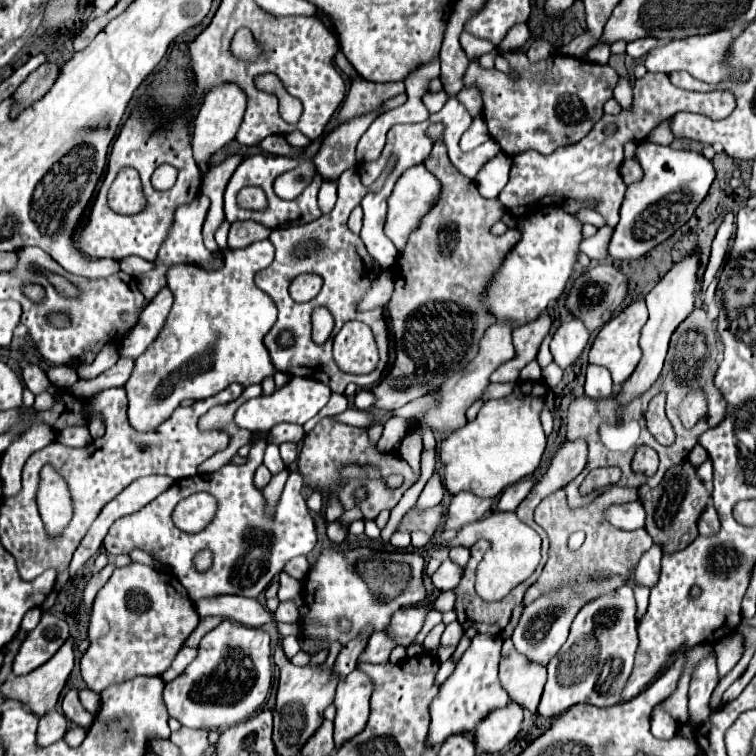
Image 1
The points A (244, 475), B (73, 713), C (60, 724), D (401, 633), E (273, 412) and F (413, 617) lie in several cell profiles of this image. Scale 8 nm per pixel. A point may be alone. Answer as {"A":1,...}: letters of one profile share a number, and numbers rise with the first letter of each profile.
{"A":1,"B":2,"C":3,"D":4,"E":5,"F":4}

